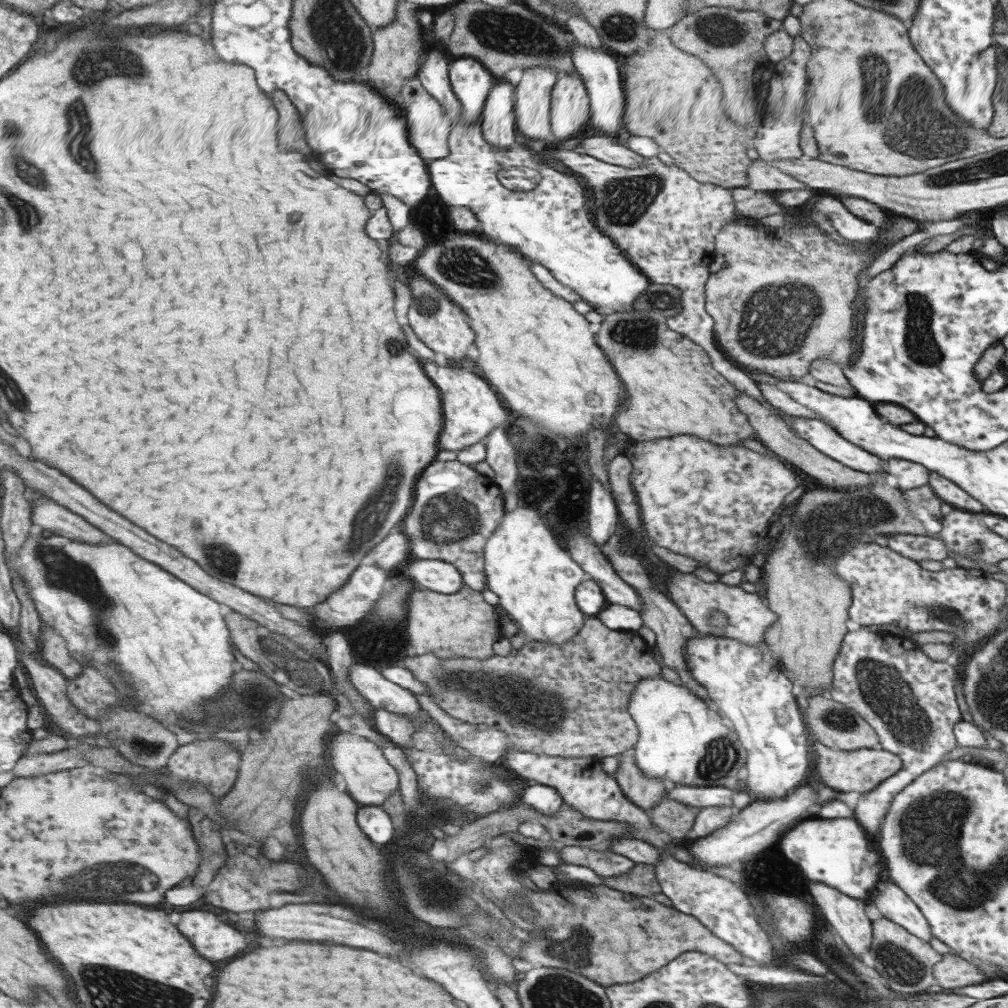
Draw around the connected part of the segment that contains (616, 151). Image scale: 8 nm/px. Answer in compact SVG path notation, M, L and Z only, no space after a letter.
M587 136L579 140L579 148L587 156L593 156L597 160L606 161L607 164L619 165L621 167L639 167L643 163L643 156L631 152L621 144L615 142L614 137Z

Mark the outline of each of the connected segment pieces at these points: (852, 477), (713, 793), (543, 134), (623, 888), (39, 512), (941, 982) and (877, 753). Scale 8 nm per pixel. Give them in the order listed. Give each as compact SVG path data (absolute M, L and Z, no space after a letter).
M739 391L737 400L737 408L749 418L751 427L754 428L755 439L769 450L771 454L780 456L785 462L796 465L799 470L802 470L817 480L821 486L827 489L852 490L857 487L867 487L872 483L871 475L853 470L828 456L825 456L821 451L818 451L814 446L811 446L807 440L803 440L801 436L797 436L791 430L790 424L781 414L771 414L767 408L763 408L757 400L747 396L744 392Z
M675 785L672 790L669 790L667 798L701 810L710 808L710 806L732 806L731 796L734 791L734 789L725 787Z
M527 68L514 87L515 127L521 136L535 140L553 140L551 130L552 90L558 74L551 68Z
M635 863L633 868L619 876L602 877L602 885L615 891L652 898L661 893L660 885L651 864Z
M30 497L30 499L33 508L32 521L34 524L41 526L41 528L51 531L53 534L71 538L71 540L85 542L85 544L103 544L103 542L107 542L108 534L103 532L103 530L99 530L97 526L91 524L80 514L75 514L72 510L69 510L69 508L65 508L65 506L61 506L58 502L47 497L35 499L34 501L32 501L32 497Z
M951 952L943 954L942 959L935 962L933 973L937 984L944 990L981 984L988 980L977 965Z
M817 743L815 750L817 753L816 784L827 786L837 793L870 793L880 783L883 783L883 780L890 779L892 775L896 775L902 767L901 758L880 748L843 751L829 749Z

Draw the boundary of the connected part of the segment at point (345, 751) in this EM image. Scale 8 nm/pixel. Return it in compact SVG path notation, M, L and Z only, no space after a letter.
M337 731L331 738L330 769L341 774L346 790L362 806L380 807L398 788L397 770L386 760L382 750L366 738Z

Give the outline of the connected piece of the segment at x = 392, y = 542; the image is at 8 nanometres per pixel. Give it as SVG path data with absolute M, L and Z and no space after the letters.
M391 532L376 547L372 547L365 557L366 561L389 570L395 564L399 564L401 560L405 560L407 552L410 552L407 535L399 534L399 532Z

